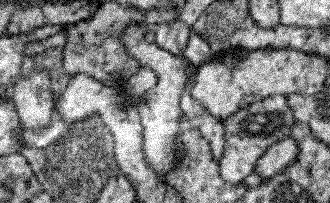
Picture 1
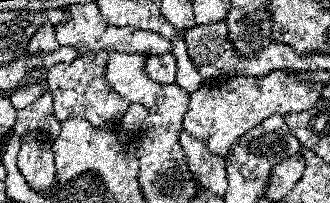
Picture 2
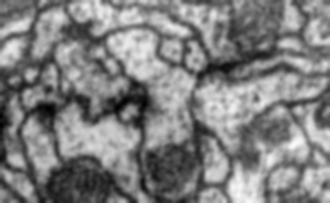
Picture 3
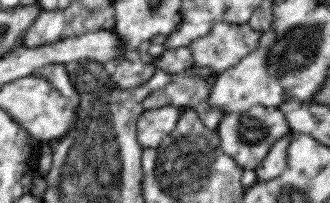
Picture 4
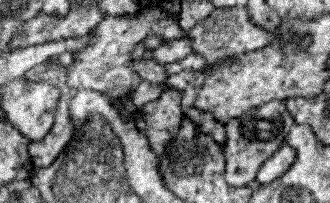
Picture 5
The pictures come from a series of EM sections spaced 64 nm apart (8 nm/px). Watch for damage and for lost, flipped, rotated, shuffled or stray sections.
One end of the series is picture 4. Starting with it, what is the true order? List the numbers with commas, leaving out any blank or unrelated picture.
4, 5, 1, 2, 3

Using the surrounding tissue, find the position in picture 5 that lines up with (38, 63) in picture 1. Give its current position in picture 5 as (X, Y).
(37, 82)

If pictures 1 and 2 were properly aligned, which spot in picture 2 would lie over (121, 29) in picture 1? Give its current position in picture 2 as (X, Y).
(109, 68)

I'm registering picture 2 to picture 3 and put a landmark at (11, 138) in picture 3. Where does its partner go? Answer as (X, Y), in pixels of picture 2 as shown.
(8, 168)

